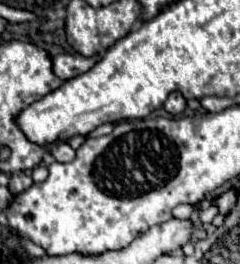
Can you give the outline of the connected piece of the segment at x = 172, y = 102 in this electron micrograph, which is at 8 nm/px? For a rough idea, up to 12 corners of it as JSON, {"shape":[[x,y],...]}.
{"shape":[[171,93],[163,107],[171,115],[185,111],[187,101],[181,93]]}

